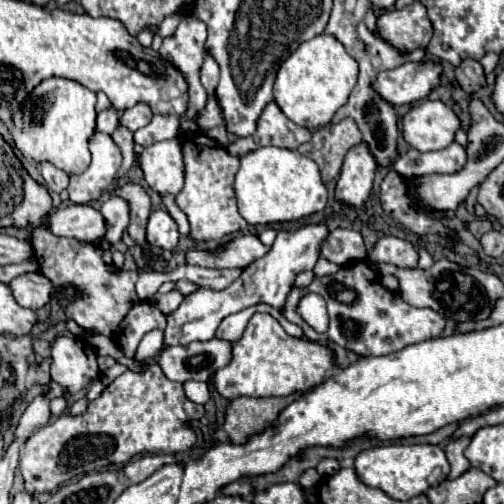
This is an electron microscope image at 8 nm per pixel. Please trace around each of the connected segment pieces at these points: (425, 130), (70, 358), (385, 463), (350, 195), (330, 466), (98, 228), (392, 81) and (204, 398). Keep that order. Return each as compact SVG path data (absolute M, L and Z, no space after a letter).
M443 101L415 103L403 117L403 139L417 151L437 151L455 139L459 119Z
M57 337L51 347L51 379L77 395L99 379L99 367L93 347L77 337Z
M385 445L359 453L355 459L355 471L365 485L377 487L393 499L407 501L411 497L423 495L431 487L429 477L435 475L435 471L439 473L439 481L447 479L449 461L439 445Z
M359 143L349 149L341 169L341 177L335 187L335 197L353 207L361 207L371 193L377 161L367 143Z
M323 459L319 465L317 465L317 471L319 471L319 475L323 475L323 477L329 477L329 475L333 475L333 473L337 473L339 471L339 461L337 459Z
M67 205L59 207L55 213L49 213L43 227L51 229L57 237L73 237L95 243L105 233L105 219L91 205Z
M435 61L403 63L395 69L381 71L373 81L373 89L393 107L425 99L439 85L441 65Z
M187 381L183 387L185 387L185 395L187 395L189 401L199 403L199 405L205 405L209 401L209 387L207 387L207 383Z

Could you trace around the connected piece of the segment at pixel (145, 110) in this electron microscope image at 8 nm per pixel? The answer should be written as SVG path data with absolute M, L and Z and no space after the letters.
M139 103L137 107L127 109L123 113L123 119L121 119L121 125L129 127L131 131L137 131L149 123L151 123L151 109L145 103Z

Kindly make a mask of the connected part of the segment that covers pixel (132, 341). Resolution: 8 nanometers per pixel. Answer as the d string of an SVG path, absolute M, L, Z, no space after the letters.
M137 301L121 321L119 329L113 333L113 341L127 357L133 357L141 337L151 329L165 329L165 325L167 317L153 301Z

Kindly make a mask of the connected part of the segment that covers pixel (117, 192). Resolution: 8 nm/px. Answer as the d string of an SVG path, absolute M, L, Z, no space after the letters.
M125 183L125 185L117 185L111 195L121 197L129 203L131 207L131 221L127 227L127 233L131 235L131 239L135 243L145 245L145 223L149 219L151 213L151 197L145 191L143 185L139 183Z

